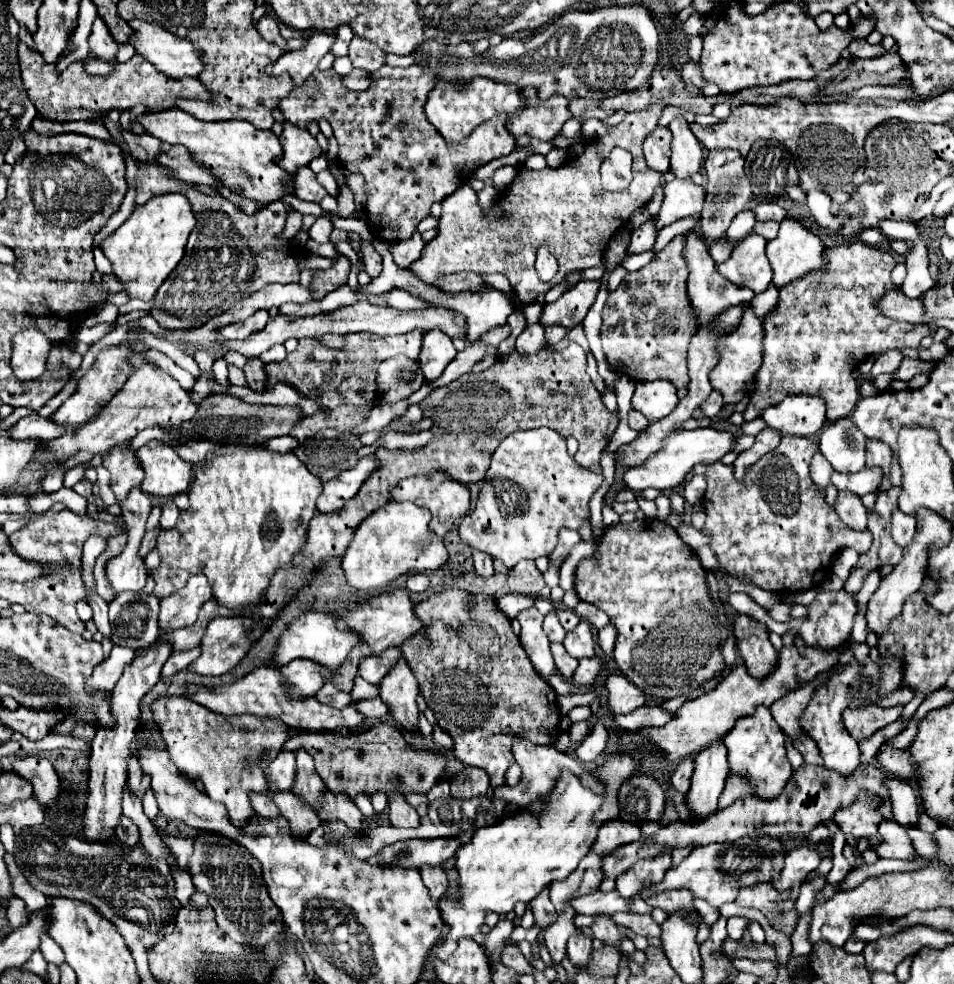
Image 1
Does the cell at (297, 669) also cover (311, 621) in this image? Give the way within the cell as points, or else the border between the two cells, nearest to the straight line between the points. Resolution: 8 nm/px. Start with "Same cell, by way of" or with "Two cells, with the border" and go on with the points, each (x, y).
Two cells, with the border (279, 667), (285, 666), (286, 664), (289, 664), (292, 660), (295, 659), (312, 660), (312, 662), (317, 662), (318, 664), (321, 664), (321, 666)

